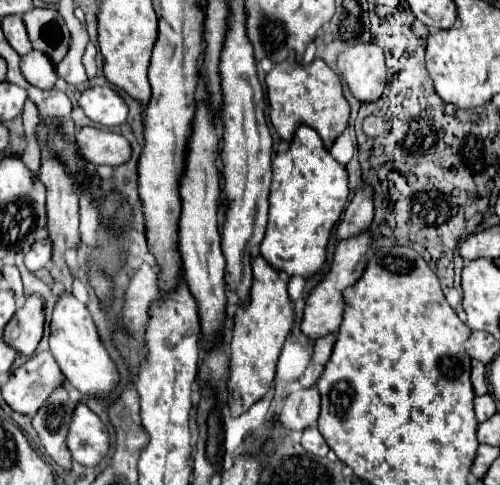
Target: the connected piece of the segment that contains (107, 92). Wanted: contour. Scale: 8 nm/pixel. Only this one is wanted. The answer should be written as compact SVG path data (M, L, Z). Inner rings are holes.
M91 87L81 93L79 99L85 115L105 127L123 125L127 121L127 103L123 97L111 87Z

